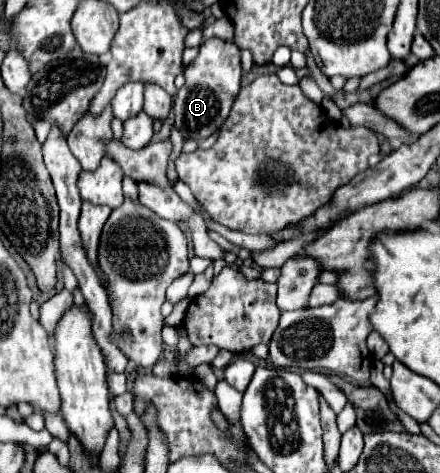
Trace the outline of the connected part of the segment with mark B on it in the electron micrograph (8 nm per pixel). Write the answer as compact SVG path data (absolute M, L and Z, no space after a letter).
M211 38L199 48L199 56L187 64L185 84L177 90L173 100L175 128L185 140L203 140L215 134L221 124L229 118L233 102L241 90L243 70L241 70L241 52L235 42Z

